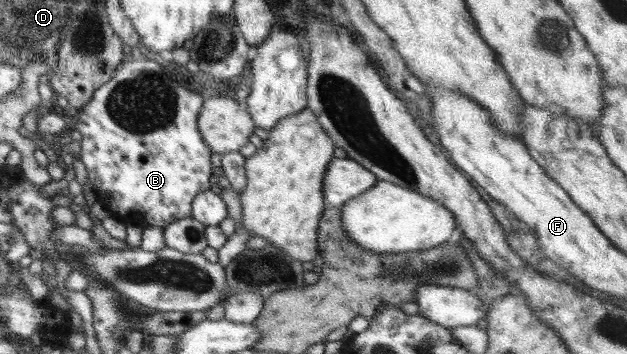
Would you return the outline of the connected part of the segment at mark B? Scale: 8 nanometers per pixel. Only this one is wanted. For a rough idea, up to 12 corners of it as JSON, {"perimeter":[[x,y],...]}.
{"perimeter":[[129,59],[67,118],[97,201],[165,228],[214,179],[204,99]]}

